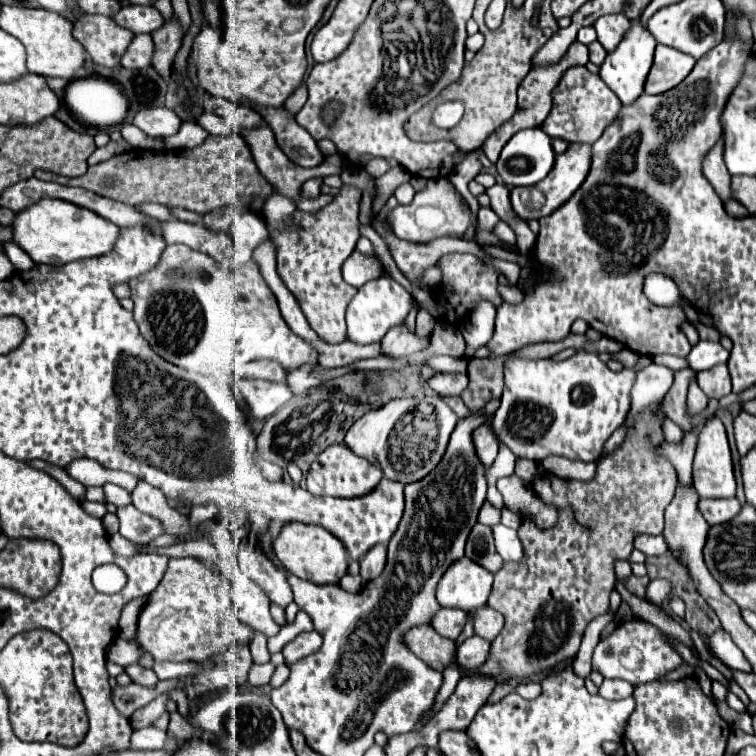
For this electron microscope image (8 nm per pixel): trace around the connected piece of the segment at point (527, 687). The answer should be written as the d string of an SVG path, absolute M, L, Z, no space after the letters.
M529 682L529 684L523 684L515 690L519 696L523 696L525 700L533 700L541 694L541 684L539 682Z

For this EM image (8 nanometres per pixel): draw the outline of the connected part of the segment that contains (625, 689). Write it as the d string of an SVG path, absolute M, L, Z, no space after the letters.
M603 680L603 684L599 686L599 696L607 698L607 700L619 700L619 698L627 698L633 694L633 686L627 684L625 680Z

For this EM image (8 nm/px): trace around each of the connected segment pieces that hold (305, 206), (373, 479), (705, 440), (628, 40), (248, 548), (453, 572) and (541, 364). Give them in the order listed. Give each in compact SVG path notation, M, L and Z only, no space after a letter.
M263 126L263 128L255 128L255 130L243 130L243 128L235 128L237 132L241 132L245 136L245 142L249 144L251 152L253 152L253 160L259 168L259 172L263 174L263 178L273 186L275 194L281 194L281 196L287 196L291 200L295 200L297 204L297 210L301 212L307 212L307 214L315 214L319 212L321 208L325 208L327 204L331 203L333 197L328 194L321 194L321 196L315 196L315 198L305 198L303 192L301 192L301 186L309 180L309 178L319 178L319 176L329 176L329 174L341 174L343 170L343 160L339 156L327 156L327 160L315 168L301 168L297 164L293 164L285 154L283 150L277 146L275 142L275 136L271 132L269 126Z
M337 444L337 446L325 448L315 458L315 462L309 466L309 472L307 472L307 490L311 494L315 494L315 496L357 498L357 496L365 496L367 492L371 492L379 484L381 478L383 478L383 472L379 468L375 468L367 460L363 460L361 456L355 456L345 444Z
M719 418L707 420L699 432L699 444L697 444L697 454L693 462L693 484L701 498L733 498L735 496L737 484L733 474L731 450L729 450L725 426Z
M639 20L631 22L631 30L627 32L627 36L621 40L621 44L607 54L605 62L601 64L599 76L603 78L603 82L617 94L617 98L623 102L623 106L633 104L645 88L645 80L649 74L649 68L653 64L653 50L655 50L655 38L641 26Z
M251 534L239 542L239 566L249 580L263 588L271 602L279 604L281 608L293 602L293 590L287 582L285 568L265 552L259 552Z
M463 556L447 568L437 586L437 600L445 608L461 608L465 612L487 604L493 588L493 574L471 558Z
M577 352L567 360L529 360L509 356L505 362L505 388L501 406L493 416L493 428L501 442L517 456L541 462L547 456L597 462L603 442L625 422L629 390L635 370L613 372L597 354Z

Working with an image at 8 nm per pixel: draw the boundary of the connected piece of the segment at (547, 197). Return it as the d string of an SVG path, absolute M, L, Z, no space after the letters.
M569 144L569 148L557 156L555 168L547 174L545 180L533 186L517 186L511 188L511 208L517 218L521 220L539 220L547 214L551 214L555 208L559 208L563 202L569 200L569 196L583 184L587 172L591 166L591 146L589 144Z

